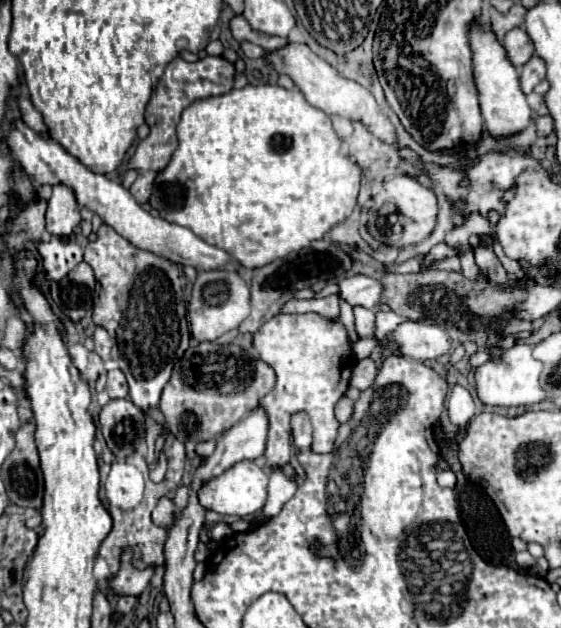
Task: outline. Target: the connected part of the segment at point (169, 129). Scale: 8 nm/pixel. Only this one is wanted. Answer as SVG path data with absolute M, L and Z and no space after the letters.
M177 57L177 61L171 61L167 65L163 77L159 79L159 83L147 103L147 111L145 111L145 121L147 121L151 133L145 139L141 139L133 159L129 161L129 167L139 169L139 177L135 179L135 183L129 189L130 192L133 190L136 200L144 201L139 203L148 202L155 175L159 173L159 169L167 167L171 153L177 149L175 127L179 123L181 111L197 99L207 99L207 97L217 97L217 95L229 93L233 87L233 75L235 75L233 63L229 63L223 57L205 57L205 59L199 59L197 63L187 63L181 57Z

